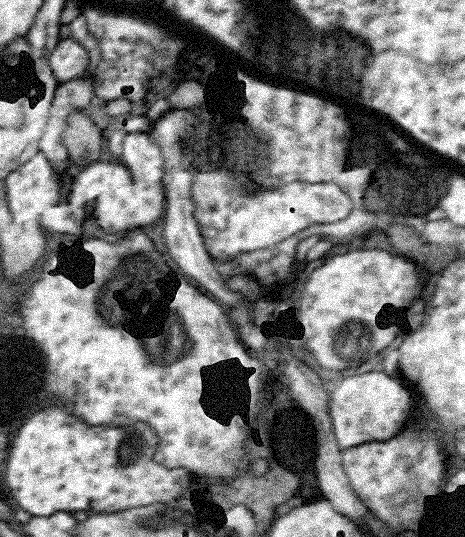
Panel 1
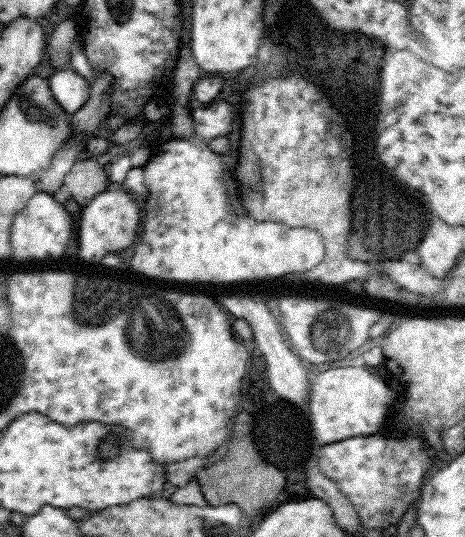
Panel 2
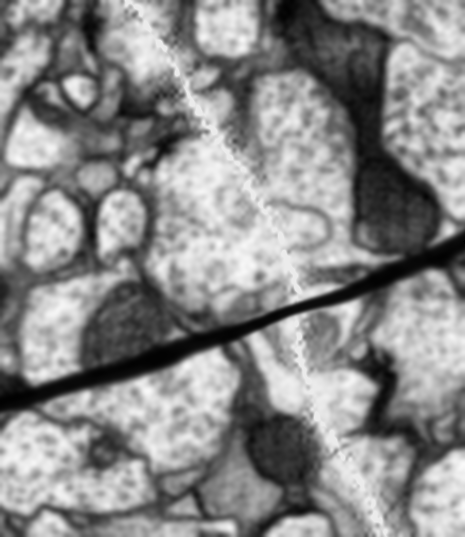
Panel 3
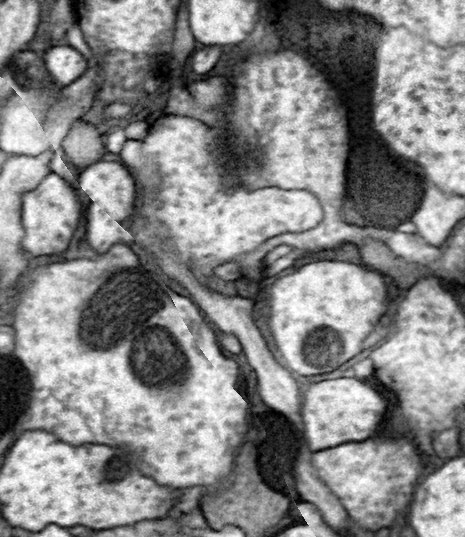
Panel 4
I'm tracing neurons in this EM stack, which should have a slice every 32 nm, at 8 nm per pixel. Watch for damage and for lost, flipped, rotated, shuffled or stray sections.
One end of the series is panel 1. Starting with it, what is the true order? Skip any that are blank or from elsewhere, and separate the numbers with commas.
1, 4, 2, 3

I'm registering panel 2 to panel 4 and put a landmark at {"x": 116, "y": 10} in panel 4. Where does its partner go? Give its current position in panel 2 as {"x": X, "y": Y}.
{"x": 121, "y": 37}

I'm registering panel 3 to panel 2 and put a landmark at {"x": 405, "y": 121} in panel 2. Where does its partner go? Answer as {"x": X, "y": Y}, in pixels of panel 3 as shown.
{"x": 409, "y": 112}

